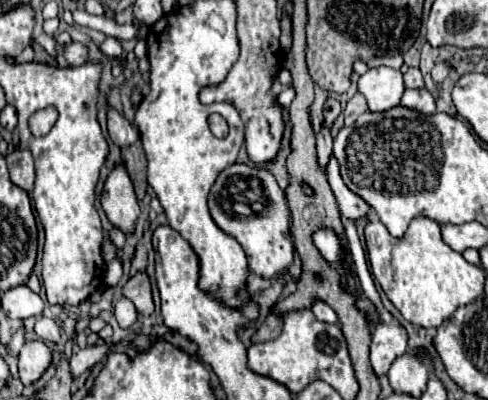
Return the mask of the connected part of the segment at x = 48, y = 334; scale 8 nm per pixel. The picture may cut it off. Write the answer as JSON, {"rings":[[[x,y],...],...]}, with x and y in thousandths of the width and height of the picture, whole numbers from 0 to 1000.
{"rings":[[[80,795],[70,825],[86,850],[121,855],[125,848],[125,820],[105,795]]]}

